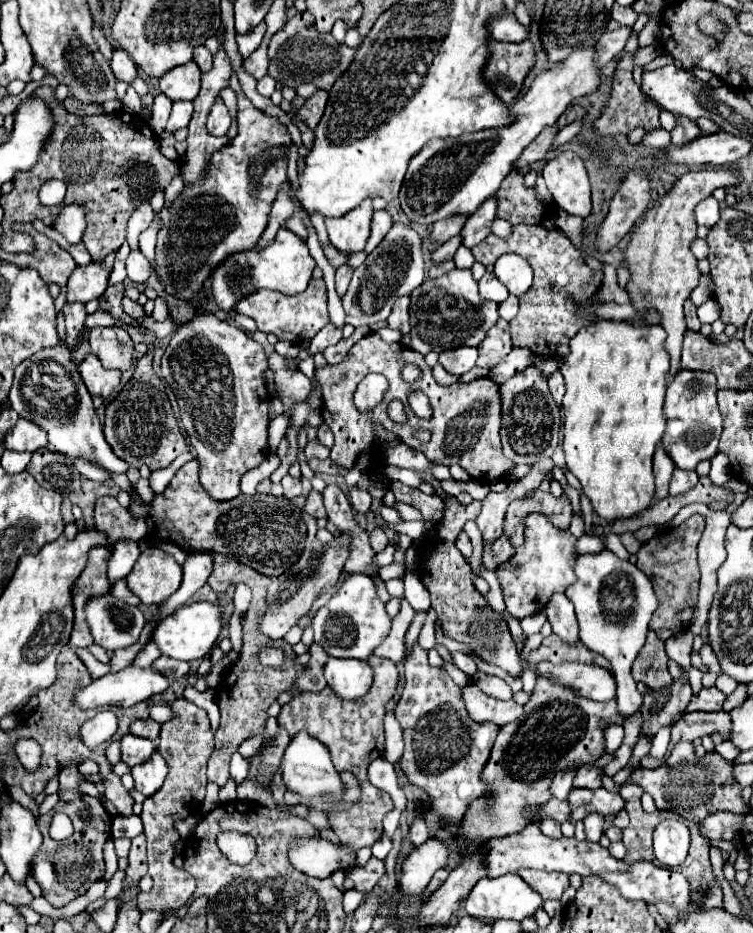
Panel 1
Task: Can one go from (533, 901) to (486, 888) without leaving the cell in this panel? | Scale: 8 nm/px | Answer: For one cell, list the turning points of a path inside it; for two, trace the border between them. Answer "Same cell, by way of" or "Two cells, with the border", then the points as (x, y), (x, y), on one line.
Same cell, by way of (510, 901)

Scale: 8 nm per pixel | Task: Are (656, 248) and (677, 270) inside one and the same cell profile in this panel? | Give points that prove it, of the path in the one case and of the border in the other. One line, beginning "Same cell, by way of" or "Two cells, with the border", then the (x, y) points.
Same cell, by way of (667, 259)

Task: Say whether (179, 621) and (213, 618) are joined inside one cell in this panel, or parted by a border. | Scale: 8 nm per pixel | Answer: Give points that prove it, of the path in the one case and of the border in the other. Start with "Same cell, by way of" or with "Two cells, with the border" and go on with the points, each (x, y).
Same cell, by way of (196, 621)

